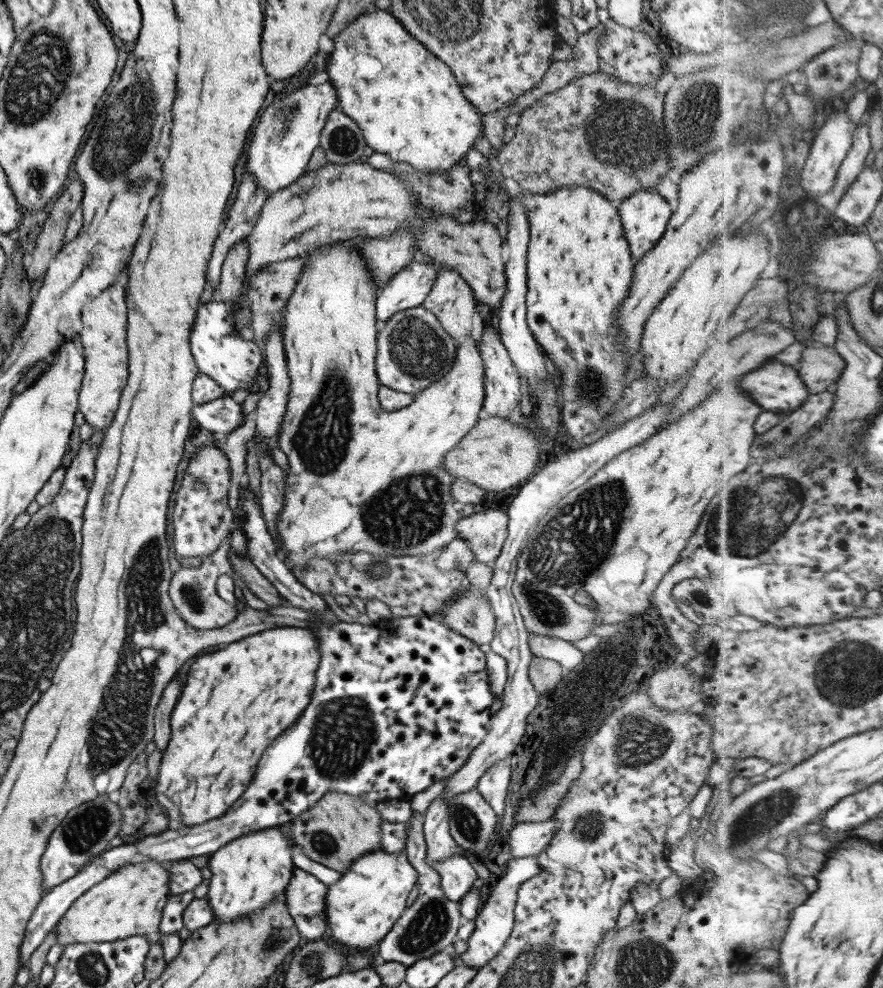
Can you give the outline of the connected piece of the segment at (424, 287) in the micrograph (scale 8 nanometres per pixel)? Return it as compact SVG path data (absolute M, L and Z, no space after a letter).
M418 258L404 264L378 291L375 318L379 325L396 312L419 306L431 290L436 269Z

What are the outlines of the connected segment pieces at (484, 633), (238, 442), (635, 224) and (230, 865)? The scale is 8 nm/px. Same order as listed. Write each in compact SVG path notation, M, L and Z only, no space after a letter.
M466 584L463 595L442 609L441 624L477 645L488 644L495 627L494 614L485 600L487 598Z
M253 419L245 420L230 433L214 435L212 440L214 446L223 451L228 458L230 473L230 485L228 488L227 504L230 509L238 505L238 490L242 484L247 483L245 474L245 455L247 448L245 443L249 442L254 436L255 423Z
M653 189L634 192L617 209L630 255L639 260L661 238L672 212Z
M278 826L242 834L212 852L208 857L207 867L211 876L205 897L214 921L242 919L283 894L294 869L290 852L290 843Z

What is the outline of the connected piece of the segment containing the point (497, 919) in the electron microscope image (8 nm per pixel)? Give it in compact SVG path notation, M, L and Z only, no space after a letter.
M535 854L533 856L524 856L523 858L513 858L507 863L503 876L488 886L489 892L487 898L482 908L475 915L473 932L466 941L467 950L460 954L460 964L463 963L479 970L501 950L503 943L506 942L506 938L510 935L513 928L513 911L517 889L523 881L531 878L531 876L535 876L538 872L539 867Z

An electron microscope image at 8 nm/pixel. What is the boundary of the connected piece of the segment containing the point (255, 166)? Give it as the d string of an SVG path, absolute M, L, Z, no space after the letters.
M326 81L315 86L301 86L267 106L253 130L253 139L249 141L248 157L243 168L243 174L255 178L260 191L265 191L269 196L289 187L306 172L311 152L318 146L320 130L329 112L337 109L335 96L335 89Z

